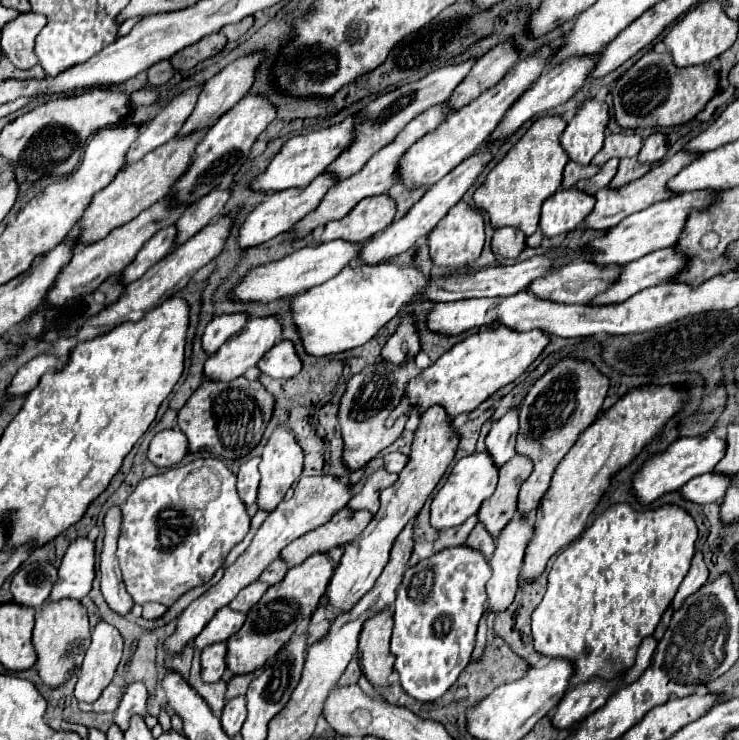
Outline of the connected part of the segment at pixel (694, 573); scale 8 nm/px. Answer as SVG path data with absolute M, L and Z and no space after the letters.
M695 550L695 556L693 556L693 560L691 560L691 568L689 568L683 584L679 586L679 590L677 590L677 594L675 594L675 600L673 600L675 610L683 604L683 600L685 600L691 592L699 590L699 588L707 582L707 578L709 578L709 572L707 572L707 566L705 566L705 560L703 560L703 552Z

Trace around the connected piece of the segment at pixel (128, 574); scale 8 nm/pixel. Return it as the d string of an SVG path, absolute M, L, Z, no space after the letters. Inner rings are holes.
M199 458L191 464L175 466L163 474L141 480L137 488L131 492L131 496L121 504L121 510L123 526L117 556L119 566L123 570L123 582L127 586L127 592L137 604L161 602L165 606L171 606L181 594L185 594L193 586L209 582L215 570L223 566L225 556L231 552L231 548L245 538L251 522L247 506L237 494L237 476L219 458ZM189 494L205 494L205 504L199 506L199 510L191 510L191 514Z

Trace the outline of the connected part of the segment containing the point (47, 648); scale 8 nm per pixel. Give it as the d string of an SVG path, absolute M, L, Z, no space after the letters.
M61 600L59 604L45 602L35 616L33 646L37 652L37 674L45 686L57 688L71 678L71 674L81 666L83 656L91 642L91 628L87 620L87 610L77 600Z

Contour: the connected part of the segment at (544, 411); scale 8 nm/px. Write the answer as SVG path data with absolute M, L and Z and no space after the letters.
M561 358L553 368L549 368L527 392L519 410L519 436L517 452L533 460L533 472L523 482L519 492L519 512L527 514L539 506L543 492L549 488L549 480L561 462L561 458L575 444L579 432L595 420L601 412L603 400L609 390L609 378L597 370L593 362L585 358Z

